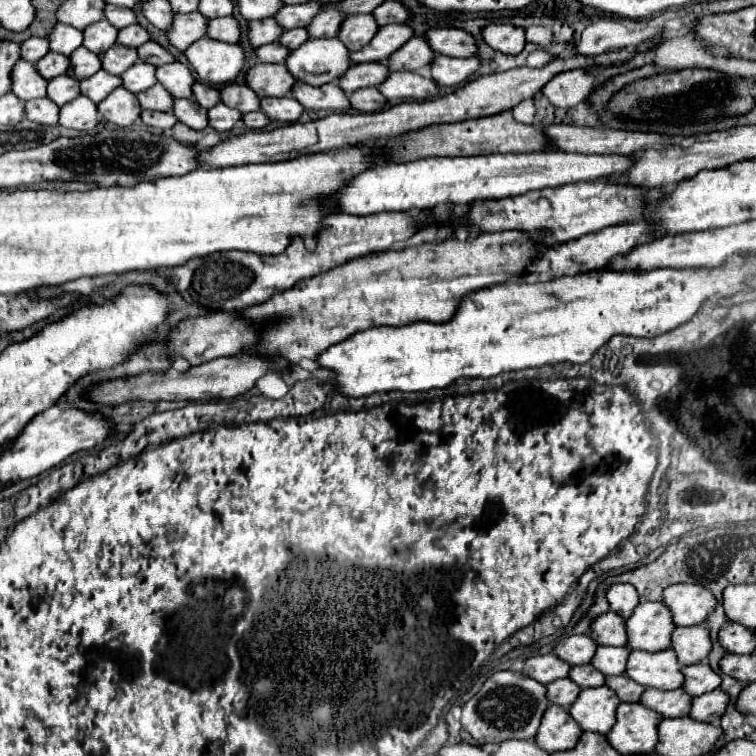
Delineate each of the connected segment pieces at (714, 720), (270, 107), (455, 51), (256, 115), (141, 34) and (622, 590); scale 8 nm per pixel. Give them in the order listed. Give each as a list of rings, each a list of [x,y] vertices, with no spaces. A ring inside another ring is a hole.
[[[714,689],[712,693],[706,693],[706,695],[700,695],[694,699],[690,717],[712,723],[712,725],[720,725],[720,717],[724,715],[728,701],[730,701],[728,693],[724,693],[722,689]]]
[[[264,97],[262,99],[262,111],[280,123],[296,123],[300,115],[304,113],[304,107],[292,97]]]
[[[430,29],[426,33],[426,39],[438,55],[464,59],[474,57],[478,53],[474,37],[462,29]]]
[[[262,111],[246,113],[246,115],[242,117],[242,121],[244,121],[244,123],[246,123],[246,127],[250,127],[250,129],[264,129],[264,127],[270,123],[270,119],[268,119]]]
[[[130,25],[130,27],[124,27],[120,29],[118,33],[118,43],[120,45],[126,45],[126,47],[140,47],[144,41],[150,41],[150,35],[144,27],[140,25]]]
[[[622,583],[612,585],[612,587],[608,589],[606,597],[608,597],[610,609],[612,609],[614,613],[622,615],[624,619],[628,619],[628,617],[634,613],[636,605],[640,603],[636,589],[632,589],[632,585],[622,585]]]

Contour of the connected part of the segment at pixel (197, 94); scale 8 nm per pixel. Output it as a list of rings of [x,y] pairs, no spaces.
[[[196,81],[194,87],[192,87],[192,91],[194,91],[194,99],[196,99],[202,107],[206,107],[206,109],[210,109],[210,107],[216,105],[216,103],[220,103],[220,91],[218,91],[218,87],[214,87],[214,85]]]

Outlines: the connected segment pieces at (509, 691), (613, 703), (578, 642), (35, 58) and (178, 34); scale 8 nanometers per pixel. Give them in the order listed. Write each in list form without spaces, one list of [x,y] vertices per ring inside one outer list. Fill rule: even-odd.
[[[498,671],[486,679],[482,689],[462,707],[462,727],[480,743],[502,743],[506,739],[534,739],[544,711],[550,707],[546,685],[520,671]]]
[[[608,685],[596,689],[582,689],[576,703],[570,707],[570,715],[584,731],[596,731],[606,735],[616,723],[618,705],[620,699]]]
[[[570,635],[558,641],[554,653],[570,665],[584,665],[592,661],[596,647],[598,645],[596,641],[592,641],[590,635]]]
[[[30,37],[20,45],[22,59],[28,59],[30,63],[38,63],[48,51],[50,51],[50,45],[46,37]]]
[[[192,11],[186,15],[178,13],[174,15],[174,23],[168,33],[168,39],[176,49],[186,51],[188,45],[192,45],[198,39],[204,39],[206,31],[208,31],[208,19],[202,17],[200,11]]]

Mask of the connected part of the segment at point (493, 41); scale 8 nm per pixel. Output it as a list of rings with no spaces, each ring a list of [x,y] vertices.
[[[488,25],[482,29],[484,41],[502,53],[518,55],[526,45],[526,31],[514,25]]]

